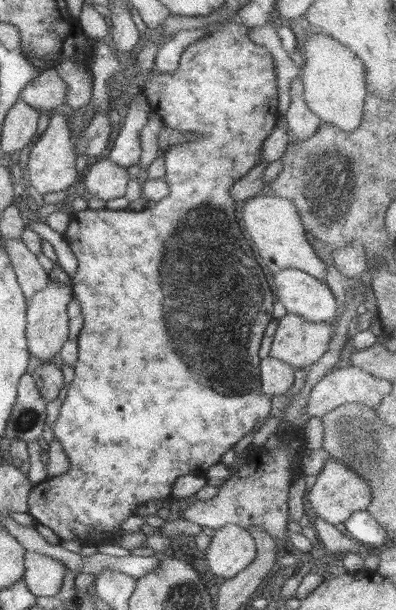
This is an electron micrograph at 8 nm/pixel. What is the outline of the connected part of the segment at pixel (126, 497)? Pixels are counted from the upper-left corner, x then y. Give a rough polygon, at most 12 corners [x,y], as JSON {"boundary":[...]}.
{"boundary":[[227,18],[152,73],[169,196],[62,234],[84,317],[28,513],[124,535],[260,420],[276,294],[231,189],[277,126]]}

